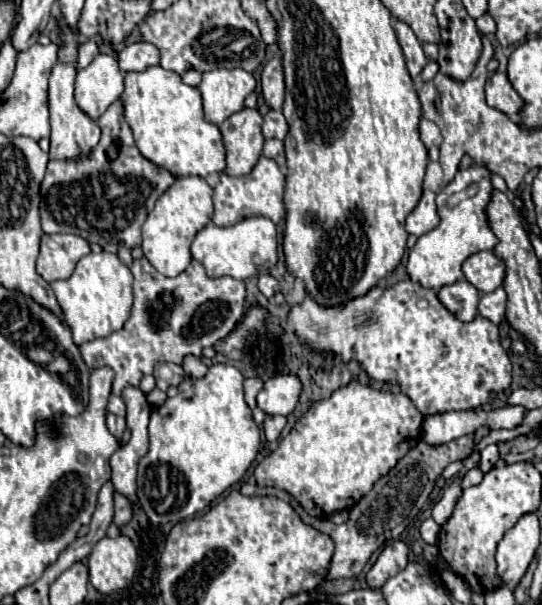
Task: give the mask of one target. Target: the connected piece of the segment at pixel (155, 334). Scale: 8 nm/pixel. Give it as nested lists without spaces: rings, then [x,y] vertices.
[[[144,257],[134,261],[132,273],[134,305],[124,327],[108,337],[80,345],[80,353],[90,369],[110,367],[114,371],[114,395],[122,395],[130,385],[138,387],[144,375],[152,375],[158,361],[182,365],[188,355],[202,357],[202,349],[226,339],[246,311],[246,283],[226,275],[222,279],[210,279],[196,259],[174,279],[158,273]]]

